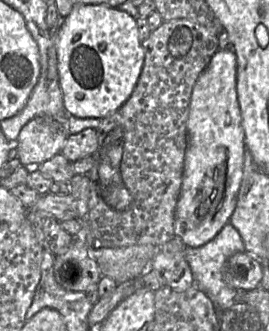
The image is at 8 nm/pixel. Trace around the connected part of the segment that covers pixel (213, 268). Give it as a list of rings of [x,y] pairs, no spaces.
[[[227,223],[222,230],[208,243],[196,247],[185,247],[184,254],[192,270],[194,285],[204,292],[218,311],[224,311],[235,303],[237,290],[230,287],[223,278],[223,267],[229,257],[236,253],[245,252],[243,240],[238,230]]]

